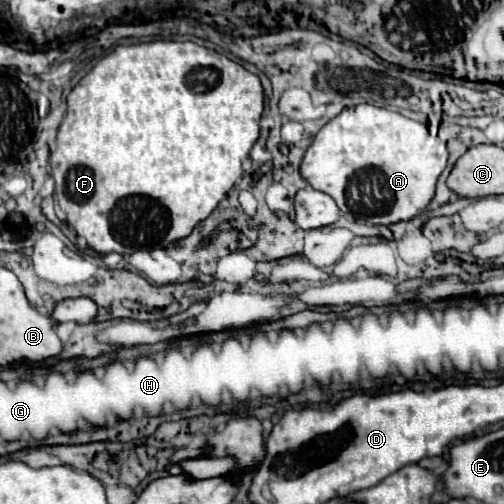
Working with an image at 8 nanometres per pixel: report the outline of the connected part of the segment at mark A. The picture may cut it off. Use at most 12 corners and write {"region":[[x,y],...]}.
{"region":[[365,103],[321,127],[313,189],[365,225],[429,205],[447,147]]}

